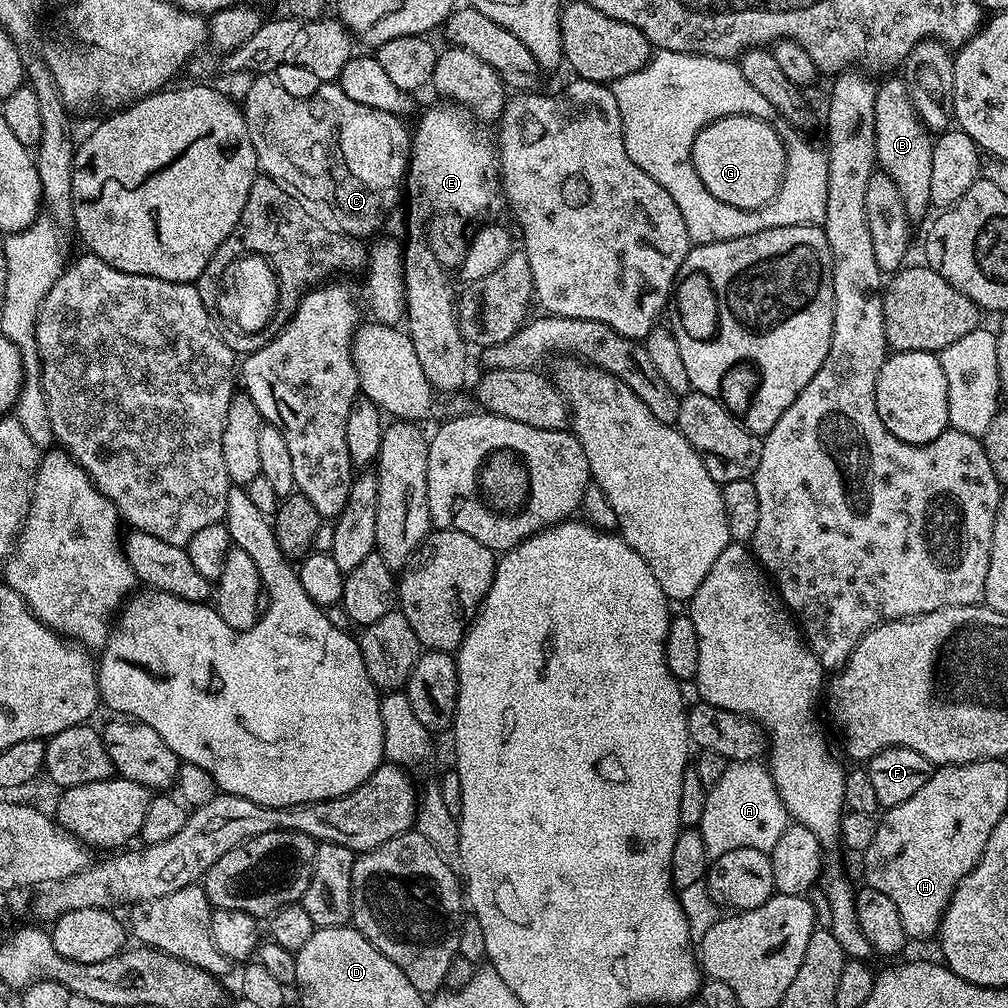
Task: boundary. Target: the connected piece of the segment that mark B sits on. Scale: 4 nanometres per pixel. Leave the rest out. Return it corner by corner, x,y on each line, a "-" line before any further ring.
903,79
888,80
877,87
874,98
874,138
876,139
876,163
882,171
894,178
898,194
902,194
904,209
909,217
916,218
929,211
930,158
934,136
925,128
912,105
907,83

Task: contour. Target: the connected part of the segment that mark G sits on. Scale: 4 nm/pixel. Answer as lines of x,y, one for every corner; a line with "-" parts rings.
724,116
721,120
707,124
694,138
692,165
698,178
702,178
702,186
706,186
706,190
714,194
718,202
726,202
726,206
749,212
766,206
780,193
784,172
788,169
788,152
784,149
784,141
780,139
779,131
772,127
769,121
753,116

